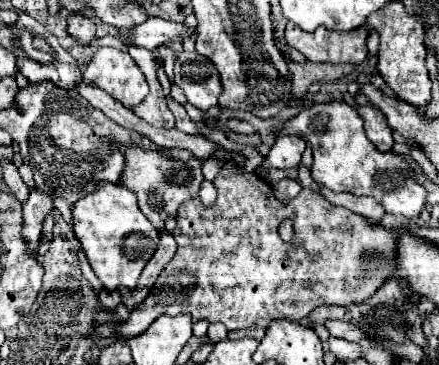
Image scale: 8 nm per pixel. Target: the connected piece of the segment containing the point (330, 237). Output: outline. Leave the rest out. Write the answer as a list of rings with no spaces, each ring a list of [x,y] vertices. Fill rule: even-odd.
[[[223,163],[213,185],[217,189],[217,199],[211,207],[205,207],[199,197],[179,207],[177,227],[173,229],[173,237],[179,245],[177,253],[159,275],[149,297],[133,309],[129,321],[117,325],[123,339],[141,335],[159,315],[175,317],[187,313],[193,317],[193,323],[201,319],[209,323],[219,321],[229,329],[245,329],[251,325],[267,327],[275,319],[301,321],[311,309],[321,305],[349,307],[351,303],[363,303],[385,281],[395,279],[399,229],[391,231],[377,221],[367,221],[345,207],[329,203],[311,189],[303,189],[299,197],[281,203],[267,181],[259,179],[255,173],[237,169],[233,163]],[[283,219],[291,219],[295,225],[291,241],[283,241],[277,233]]]

